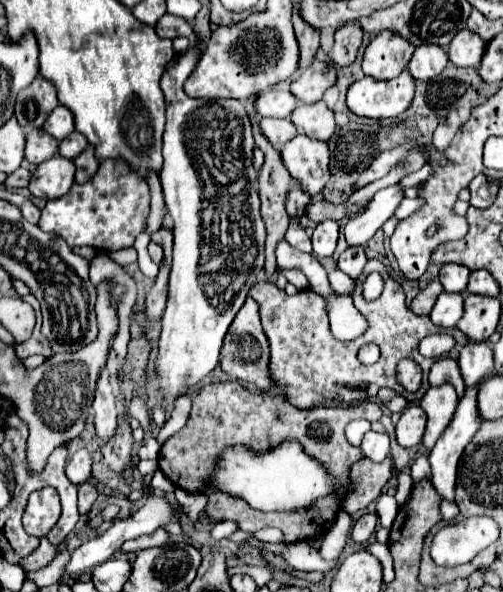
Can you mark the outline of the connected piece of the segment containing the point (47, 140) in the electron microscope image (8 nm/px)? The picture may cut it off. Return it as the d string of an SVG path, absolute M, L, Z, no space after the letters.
M31 129L27 133L27 147L25 147L25 159L29 163L43 163L51 157L57 155L57 147L59 141L55 137L51 137L49 133L45 133L43 129Z

